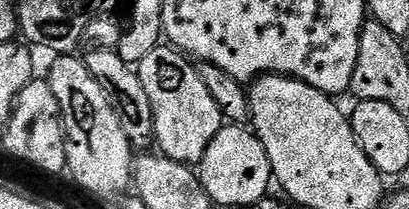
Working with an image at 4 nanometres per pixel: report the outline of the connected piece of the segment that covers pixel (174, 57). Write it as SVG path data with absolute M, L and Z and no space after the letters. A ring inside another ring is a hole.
M173 47L153 49L151 53L144 55L144 59L136 68L140 83L144 83L148 103L152 103L154 139L161 156L179 161L182 165L197 166L204 155L204 151L208 151L208 143L212 143L212 139L216 139L216 135L221 131L224 124L220 107L216 107L216 99L212 99L208 87L204 87L204 79L200 79L197 68Z

